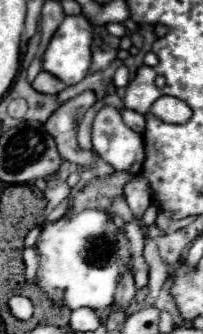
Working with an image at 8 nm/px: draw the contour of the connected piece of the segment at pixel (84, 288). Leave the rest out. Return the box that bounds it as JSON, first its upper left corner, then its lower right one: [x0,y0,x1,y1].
[34,208,132,310]

